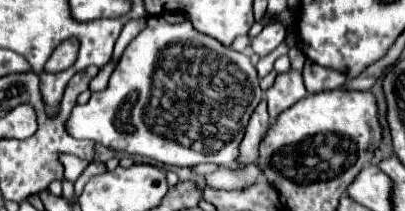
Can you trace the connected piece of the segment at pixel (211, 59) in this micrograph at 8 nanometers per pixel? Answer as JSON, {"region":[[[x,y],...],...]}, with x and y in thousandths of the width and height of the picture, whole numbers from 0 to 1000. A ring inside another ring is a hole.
{"region":[[[368,81],[363,100],[363,128],[314,213],[314,232],[304,242],[304,270],[299,289],[289,299],[274,374],[269,374],[269,403],[259,431],[244,431],[244,441],[230,441],[225,469],[210,488],[210,498],[190,498],[175,536],[175,640],[190,649],[190,659],[225,659],[225,668],[240,668],[279,716],[309,716],[309,725],[323,725],[323,735],[353,735],[353,744],[368,744],[368,754],[383,754],[393,773],[407,773],[407,782],[437,782],[437,791],[481,791],[491,773],[531,773],[541,791],[556,791],[556,801],[575,801],[575,810],[590,810],[590,801],[605,801],[605,773],[585,773],[585,744],[590,744],[590,678],[600,668],[600,640],[605,640],[605,602],[615,583],[615,555],[620,536],[630,526],[630,507],[640,498],[644,479],[644,422],[640,422],[640,374],[635,374],[635,336],[620,299],[620,280],[605,261],[605,251],[585,251],[556,213],[546,213],[541,194],[531,194],[526,175],[511,175],[511,166],[491,166],[477,118],[467,100],[452,100],[452,109],[437,109],[437,118],[422,118],[412,109],[402,81]]]}

